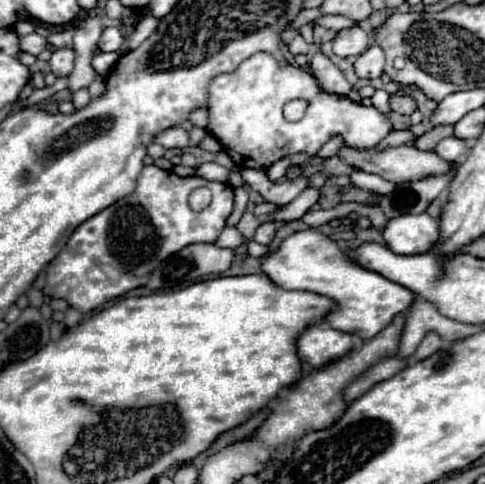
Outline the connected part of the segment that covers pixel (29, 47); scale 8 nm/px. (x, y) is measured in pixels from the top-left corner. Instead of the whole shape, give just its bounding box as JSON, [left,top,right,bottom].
[19,32,55,56]

